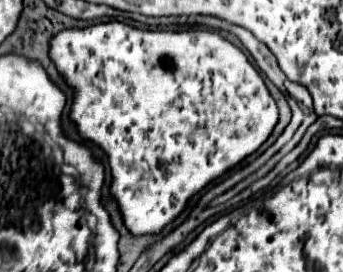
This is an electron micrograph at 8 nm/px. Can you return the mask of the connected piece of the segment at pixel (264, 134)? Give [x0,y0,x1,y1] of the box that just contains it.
[50,21,278,235]

